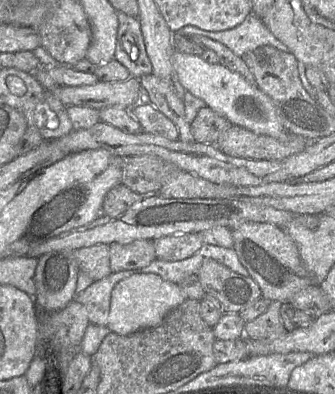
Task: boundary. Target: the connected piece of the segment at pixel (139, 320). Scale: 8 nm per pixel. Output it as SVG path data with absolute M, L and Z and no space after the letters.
M154 272L134 274L120 281L113 290L108 328L111 332L129 335L156 326L186 300L188 297L182 282L167 280Z

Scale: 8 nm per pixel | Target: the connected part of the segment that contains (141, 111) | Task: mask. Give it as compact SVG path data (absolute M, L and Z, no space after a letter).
M143 100L131 108L133 116L146 133L161 135L170 140L181 139L177 125L162 111Z

